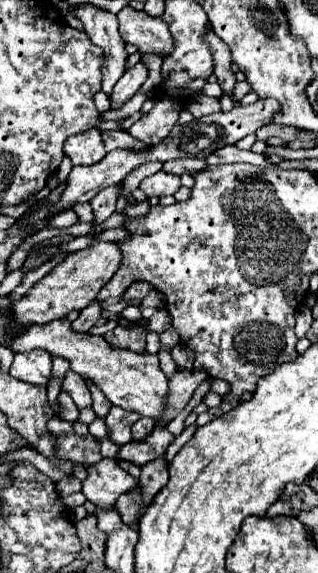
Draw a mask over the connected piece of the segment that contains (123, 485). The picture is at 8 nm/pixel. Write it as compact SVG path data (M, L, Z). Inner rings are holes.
M102 458L86 466L86 470L88 476L82 482L82 492L98 508L114 508L116 498L136 486L136 480L120 468L116 458Z

